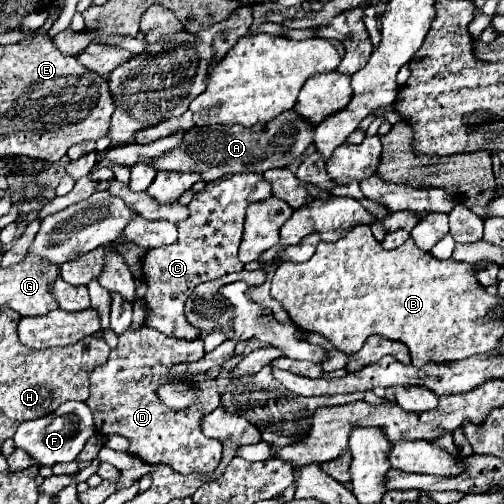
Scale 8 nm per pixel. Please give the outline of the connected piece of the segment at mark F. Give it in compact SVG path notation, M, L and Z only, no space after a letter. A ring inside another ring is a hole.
M65 402L55 412L43 418L19 424L17 432L13 434L13 442L15 448L25 450L31 456L35 466L51 468L59 462L73 462L93 434L95 434L95 424L89 406L85 402Z

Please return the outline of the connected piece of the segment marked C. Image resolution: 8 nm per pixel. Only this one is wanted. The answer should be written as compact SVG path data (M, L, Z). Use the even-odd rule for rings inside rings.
M243 172L243 174L227 174L215 182L207 182L207 188L203 192L197 194L197 198L193 198L187 208L189 208L189 218L181 222L179 228L179 238L169 244L169 246L161 246L161 248L153 248L145 254L143 258L143 280L147 284L147 294L145 294L145 326L147 328L155 328L167 336L175 336L179 340L197 340L201 338L201 332L191 326L187 322L185 316L185 300L189 298L189 294L193 292L193 288L197 284L203 284L207 280L215 280L221 278L225 274L231 272L239 272L243 270L243 264L237 258L237 248L241 242L241 234L243 234L243 216L245 210L251 202L261 202L267 200L271 196L271 184L253 172Z

